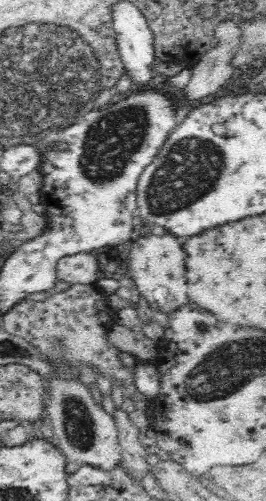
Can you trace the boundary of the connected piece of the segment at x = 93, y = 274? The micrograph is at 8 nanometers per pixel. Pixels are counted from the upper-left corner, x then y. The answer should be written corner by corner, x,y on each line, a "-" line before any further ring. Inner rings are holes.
77,253
61,257
56,264
56,279
73,284
91,284
97,282
99,262
97,255

